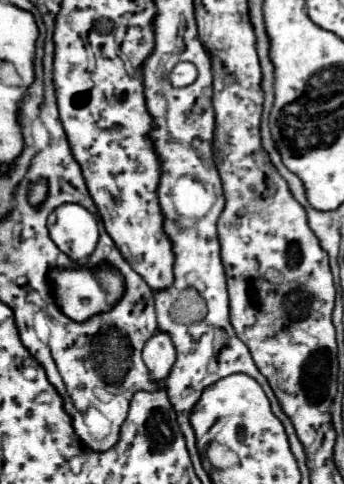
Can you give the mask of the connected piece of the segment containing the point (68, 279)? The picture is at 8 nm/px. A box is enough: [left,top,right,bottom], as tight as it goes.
[49,271,109,321]

